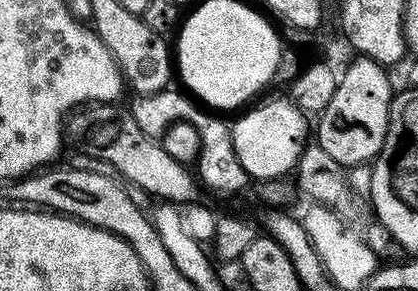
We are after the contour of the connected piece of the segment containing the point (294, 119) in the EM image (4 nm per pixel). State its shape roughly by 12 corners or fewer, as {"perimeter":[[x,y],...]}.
{"perimeter":[[289,98],[242,116],[230,148],[249,178],[297,166],[310,125]]}

